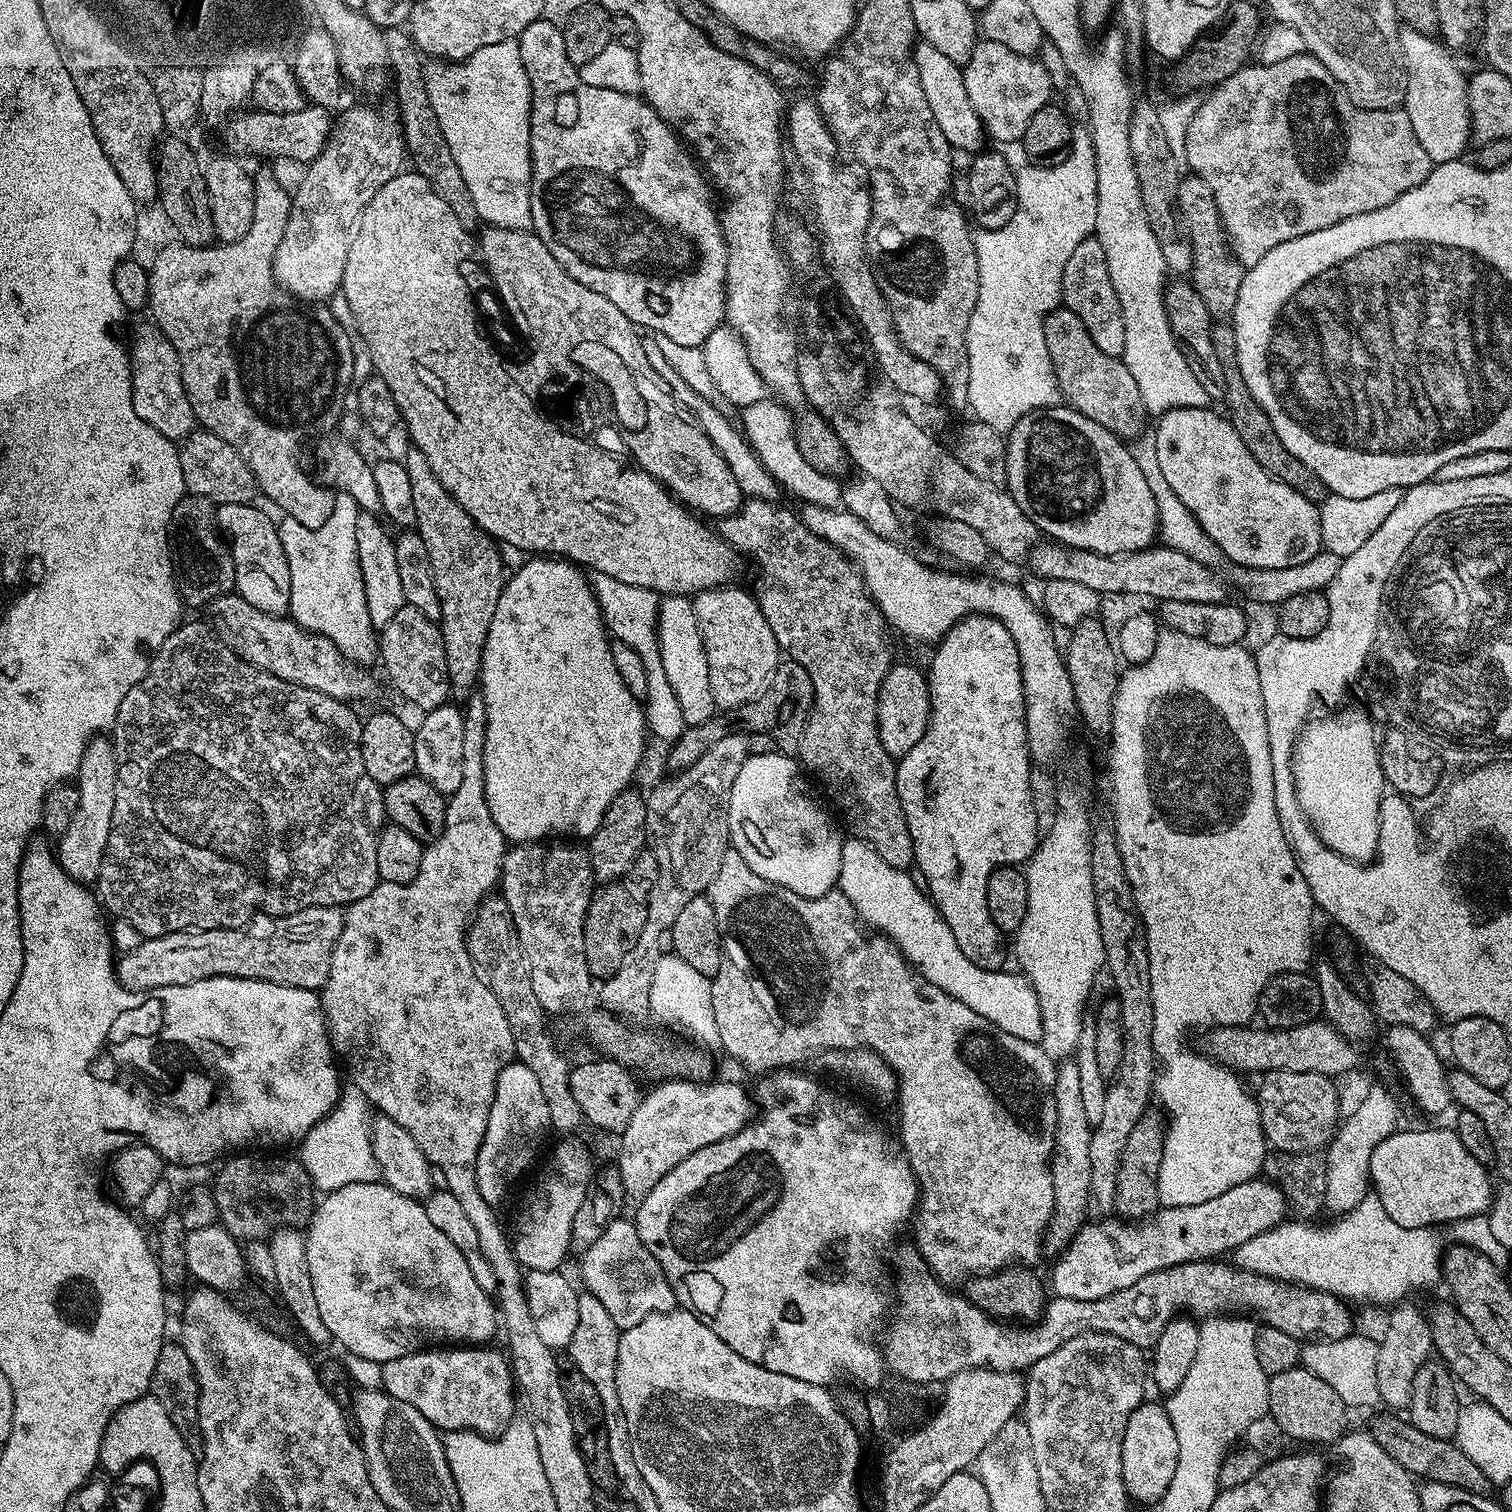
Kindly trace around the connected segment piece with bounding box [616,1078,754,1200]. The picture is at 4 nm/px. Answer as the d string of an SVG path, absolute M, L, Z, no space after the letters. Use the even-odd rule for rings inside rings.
M670 1078L641 1097L630 1125L620 1134L616 1161L624 1193L629 1199L643 1199L678 1163L703 1146L732 1137L753 1119L752 1100L742 1085L736 1082L700 1083L704 1082Z

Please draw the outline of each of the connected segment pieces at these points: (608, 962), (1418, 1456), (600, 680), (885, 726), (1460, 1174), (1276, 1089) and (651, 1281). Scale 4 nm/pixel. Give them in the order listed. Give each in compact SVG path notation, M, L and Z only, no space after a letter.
M608 882L597 887L592 894L592 900L586 910L584 923L584 945L586 946L586 966L590 974L600 982L615 974L623 958L634 944L646 926L646 907L623 883Z
M1388 1415L1392 1416L1380 1416L1370 1425L1372 1437L1378 1442L1378 1446L1382 1446L1382 1450L1386 1450L1386 1454L1390 1454L1390 1458L1394 1458L1394 1462L1401 1464L1413 1478L1419 1478L1421 1481L1434 1484L1449 1484L1455 1488L1465 1488L1466 1491L1473 1492L1479 1496L1487 1496L1493 1491L1494 1485L1492 1481L1486 1478L1486 1474L1482 1474L1482 1470L1478 1470L1478 1466L1471 1458L1466 1458L1466 1454L1455 1442L1443 1440L1442 1438L1430 1438L1430 1434L1422 1434L1422 1430L1418 1430L1418 1426L1414 1426L1407 1419L1401 1418L1399 1420L1396 1417L1399 1415Z
M532 558L529 564L524 564L516 573L507 577L502 594L498 598L498 606L494 606L494 618L490 618L490 630L486 634L486 642L484 643L484 653L482 654L482 662L480 663L480 671L478 673L478 692L484 698L484 709L486 710L486 744L484 746L484 793L486 794L486 802L490 806L490 818L494 818L494 826L498 826L498 830L502 830L505 841L517 844L531 844L533 842L544 842L549 838L576 838L572 836L584 836L583 838L591 838L598 830L598 826L602 822L602 818L606 814L606 810L610 806L610 802L614 802L614 798L620 792L625 791L629 787L628 784L632 780L632 775L640 768L640 759L644 756L644 736L646 737L646 721L644 719L644 710L641 701L634 694L630 694L630 690L626 690L626 682L622 682L618 670L614 666L614 658L612 657L612 645L610 643L610 633L604 627L604 619L600 613L600 607L596 601L596 595L592 592L592 585L589 577L577 565L569 562L564 558Z
M893 663L892 669L882 678L876 699L878 734L886 754L899 758L910 754L918 738L926 734L928 715L932 712L932 700L928 697L928 678L912 664Z
M1451 1127L1448 1128L1420 1128L1417 1132L1403 1132L1397 1130L1391 1136L1385 1138L1384 1141L1378 1143L1374 1149L1374 1154L1370 1157L1369 1174L1371 1183L1374 1185L1374 1195L1380 1199L1382 1206L1386 1206L1386 1214L1390 1214L1390 1218L1394 1218L1394 1222L1398 1222L1398 1226L1406 1226L1407 1228L1432 1228L1440 1226L1436 1224L1448 1224L1468 1218L1470 1216L1478 1216L1487 1213L1492 1206L1492 1198L1494 1195L1494 1183L1488 1177L1489 1169L1483 1164L1479 1164L1474 1158L1474 1154L1470 1154L1466 1150L1466 1146L1462 1146L1462 1142L1458 1138L1458 1134Z
M1278 1070L1263 1073L1258 1091L1260 1121L1265 1141L1277 1153L1295 1154L1323 1149L1333 1138L1341 1119L1340 1096L1333 1077L1309 1072Z
M624 1219L611 1220L599 1235L598 1242L579 1257L583 1287L606 1306L610 1318L614 1318L621 1330L638 1326L642 1318L650 1318L655 1312L670 1312L677 1307L676 1295L666 1274L662 1274L662 1266L658 1266L654 1254L650 1254L642 1238L638 1238L635 1223Z

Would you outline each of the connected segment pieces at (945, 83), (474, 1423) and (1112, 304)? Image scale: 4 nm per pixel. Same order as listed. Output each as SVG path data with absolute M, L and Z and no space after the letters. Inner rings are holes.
M923 42L917 43L916 65L918 76L922 78L922 90L926 90L926 102L930 102L930 110L934 110L934 122L942 126L942 134L946 134L946 142L953 149L976 154L985 147L986 133L984 124L978 118L974 106L970 106L970 94L966 94L966 82L961 65L950 62L946 54Z
M452 1346L447 1350L421 1350L406 1354L402 1358L394 1358L381 1364L383 1391L398 1398L398 1402L406 1402L406 1406L414 1406L414 1410L418 1410L422 1418L426 1418L436 1429L445 1433L472 1431L479 1436L495 1438L514 1418L514 1380L505 1357L489 1350L486 1346Z
M1095 235L1078 242L1074 254L1070 254L1070 262L1066 262L1062 274L1062 304L1082 318L1082 326L1090 330L1090 338L1094 338L1102 354L1123 357L1126 322L1122 322L1122 306L1118 302L1118 294L1114 294L1114 282L1110 282L1106 250L1102 250L1102 242L1098 242Z

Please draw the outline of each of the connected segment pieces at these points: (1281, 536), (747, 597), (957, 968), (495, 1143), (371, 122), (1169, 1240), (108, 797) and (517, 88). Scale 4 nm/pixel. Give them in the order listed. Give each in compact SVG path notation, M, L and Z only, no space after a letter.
M1211 407L1175 408L1174 410L1163 413L1157 419L1160 421L1156 424L1154 443L1157 450L1158 467L1167 485L1170 486L1170 490L1178 496L1180 502L1185 504L1190 514L1200 524L1204 533L1217 544L1220 548L1221 557L1225 561L1228 559L1233 565L1248 568L1284 568L1300 566L1304 562L1309 562L1315 555L1318 555L1322 551L1319 507L1313 501L1302 498L1302 494L1298 494L1298 490L1294 490L1294 486L1286 486L1286 482L1278 482L1278 478L1266 474L1266 470L1262 470L1262 466L1258 466L1258 462L1254 462L1254 454L1250 454L1250 450L1246 450L1246 445L1242 443L1242 438L1238 438L1238 430L1232 428L1232 421L1225 418L1221 413L1220 417L1218 413L1212 411Z
M721 586L708 588L696 593L692 600L694 618L698 618L698 630L702 634L702 646L706 650L706 662L710 666L710 690L714 694L714 702L720 710L739 710L743 704L757 700L768 688L776 667L782 662L782 653L774 638L774 630L770 630L770 622L760 609L759 599L740 588Z
M848 838L842 846L838 891L850 898L854 910L869 929L896 943L897 950L912 965L920 980L938 986L938 990L947 996L958 998L958 1002L970 1006L974 1014L982 1014L982 1018L998 1026L998 1030L1006 1030L1006 1034L1014 1034L1014 1038L1039 1044L1042 1018L1038 998L1028 977L1009 970L991 972L974 966L974 962L962 956L956 949L950 926L946 926L942 914L932 903L932 897L914 886L905 869L890 866L890 862L878 858L869 844Z
M519 1062L507 1064L498 1076L486 1134L476 1159L476 1185L487 1204L496 1206L508 1187L531 1166L540 1152L544 1135L550 1132L550 1106L542 1094L542 1085L530 1066Z
M356 104L341 120L335 121L332 134L325 142L324 148L308 165L306 179L295 195L292 196L290 218L286 222L286 230L282 234L282 242L278 242L278 250L274 254L272 269L276 281L301 302L328 302L332 295L341 291L344 282L346 254L352 241L356 221L360 219L362 210L405 167L406 149L404 133L397 121L392 120L384 112L376 108L367 108L364 104Z
M1249 1178L1238 1186L1230 1186L1226 1194L1210 1198L1210 1202L1198 1202L1198 1206L1161 1207L1147 1218L1141 1219L1137 1228L1132 1225L1135 1223L1125 1222L1120 1218L1104 1218L1099 1222L1085 1223L1057 1259L1061 1260L1052 1268L1051 1295L1074 1300L1106 1298L1118 1290L1126 1290L1126 1286L1134 1286L1138 1278L1146 1278L1146 1274L1151 1272L1189 1264L1192 1260L1220 1258L1223 1257L1220 1256L1223 1252L1235 1253L1236 1249L1250 1242L1250 1238L1258 1238L1258 1234L1283 1225L1284 1212L1288 1211L1288 1201L1284 1199L1277 1184L1267 1178Z
M111 739L89 740L82 754L80 769L74 777L75 784L77 808L73 810L72 817L64 828L64 837L60 840L60 848L58 847L58 859L72 880L92 886L102 870L102 854L106 850L106 842L110 838L110 822L114 818L116 751L112 749Z
M516 40L494 42L490 46L482 46L482 50L459 62L425 63L424 81L426 94L430 94L430 106L434 106L434 114L446 138L446 146L450 146L450 154L454 154L454 162L458 162L458 170L462 170L477 217L494 228L529 231L532 226L532 91L530 78L526 78L526 66L522 66L519 43Z

